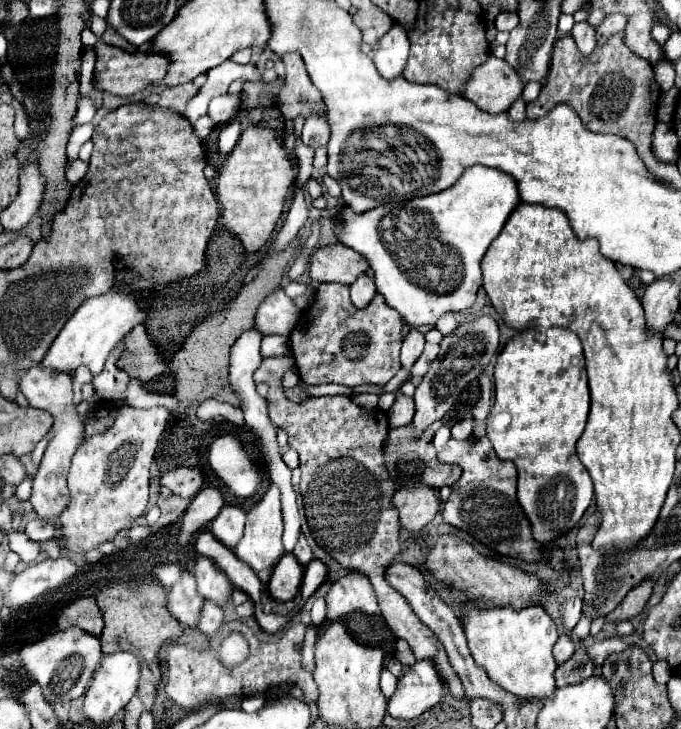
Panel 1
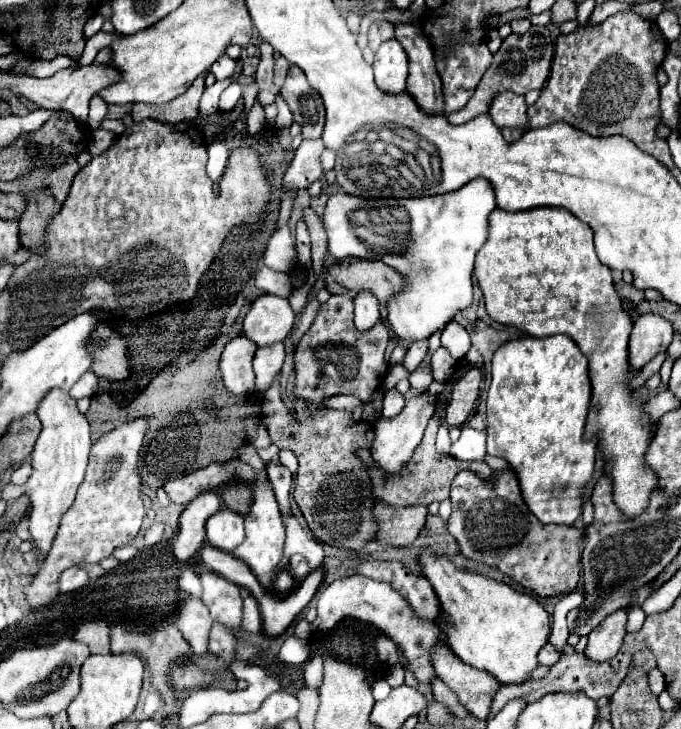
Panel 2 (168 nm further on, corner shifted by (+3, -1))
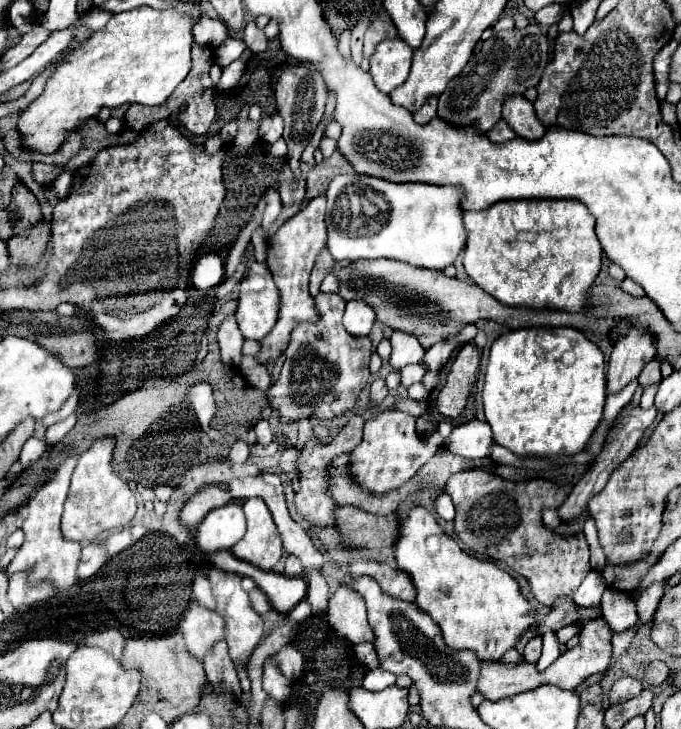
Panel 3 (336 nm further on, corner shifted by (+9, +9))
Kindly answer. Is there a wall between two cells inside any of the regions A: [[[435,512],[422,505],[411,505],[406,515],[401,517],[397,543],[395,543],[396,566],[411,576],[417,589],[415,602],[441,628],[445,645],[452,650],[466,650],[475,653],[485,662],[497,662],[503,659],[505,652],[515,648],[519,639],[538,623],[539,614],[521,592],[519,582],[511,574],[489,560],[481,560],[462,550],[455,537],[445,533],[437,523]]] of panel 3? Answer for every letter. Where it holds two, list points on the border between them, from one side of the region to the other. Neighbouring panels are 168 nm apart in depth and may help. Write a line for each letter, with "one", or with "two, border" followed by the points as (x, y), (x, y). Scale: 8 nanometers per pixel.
A: one

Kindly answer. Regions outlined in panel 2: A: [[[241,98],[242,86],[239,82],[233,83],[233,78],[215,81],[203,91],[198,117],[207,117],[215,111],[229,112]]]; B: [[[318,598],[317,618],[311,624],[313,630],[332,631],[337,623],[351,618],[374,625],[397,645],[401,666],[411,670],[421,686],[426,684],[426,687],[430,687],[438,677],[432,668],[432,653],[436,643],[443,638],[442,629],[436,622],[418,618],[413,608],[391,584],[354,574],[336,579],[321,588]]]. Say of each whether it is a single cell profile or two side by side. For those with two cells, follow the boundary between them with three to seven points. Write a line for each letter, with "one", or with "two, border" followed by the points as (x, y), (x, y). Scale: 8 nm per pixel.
A: two, border (233, 83), (219, 95), (218, 110)
B: one

